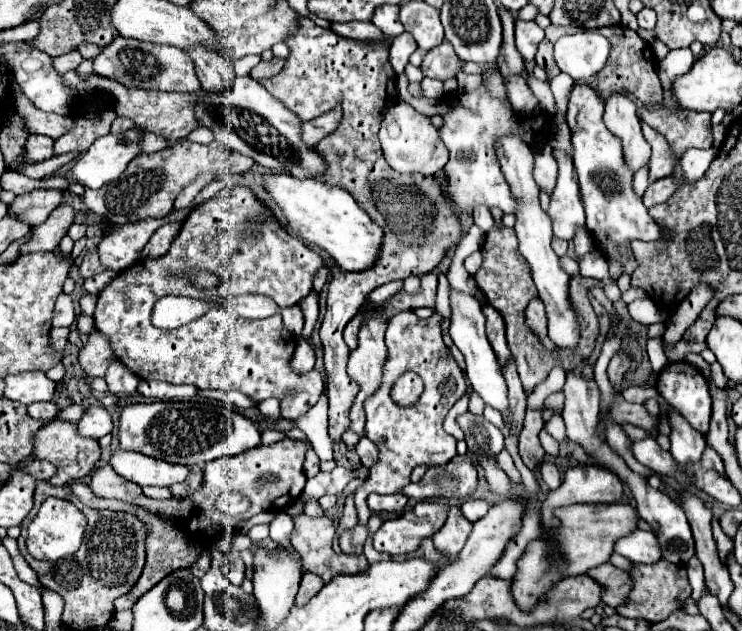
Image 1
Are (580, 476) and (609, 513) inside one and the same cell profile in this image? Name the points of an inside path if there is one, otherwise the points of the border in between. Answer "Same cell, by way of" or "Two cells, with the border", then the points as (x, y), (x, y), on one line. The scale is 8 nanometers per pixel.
Two cells, with the border (550, 534), (552, 530), (560, 527), (561, 524), (561, 520), (555, 515), (555, 511), (558, 508), (572, 504), (596, 505), (601, 503), (619, 503)

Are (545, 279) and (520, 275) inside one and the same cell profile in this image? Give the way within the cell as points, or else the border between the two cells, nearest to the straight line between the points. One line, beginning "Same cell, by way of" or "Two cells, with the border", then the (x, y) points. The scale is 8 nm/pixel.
Two cells, with the border (513, 228), (519, 240), (520, 254), (524, 256), (525, 261), (528, 261), (530, 265), (532, 278), (539, 292), (539, 299)

